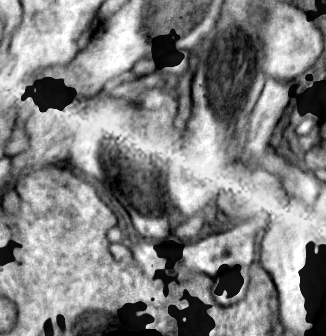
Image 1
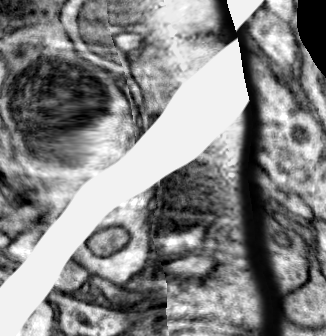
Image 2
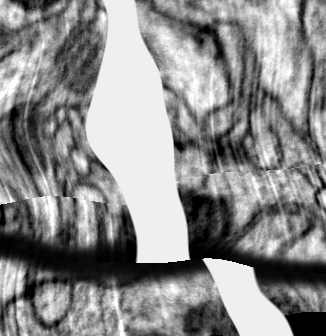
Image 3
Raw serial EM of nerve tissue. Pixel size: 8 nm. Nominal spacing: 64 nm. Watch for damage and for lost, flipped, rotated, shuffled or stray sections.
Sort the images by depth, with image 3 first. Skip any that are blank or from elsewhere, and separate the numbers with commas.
3, 1, 2

